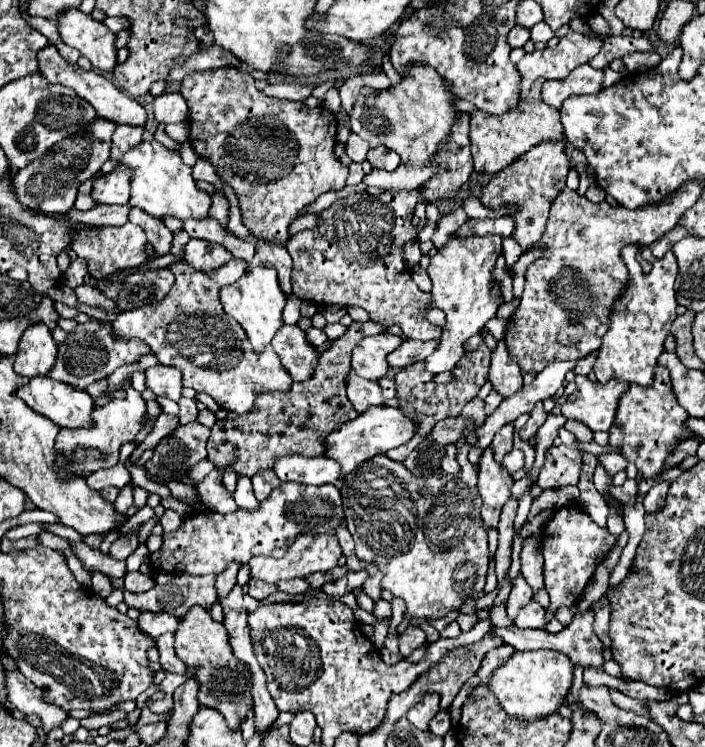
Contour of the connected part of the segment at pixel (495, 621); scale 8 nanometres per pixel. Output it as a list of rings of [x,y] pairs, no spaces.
[[[504,604],[494,607],[489,613],[489,618],[493,626],[508,627],[508,616],[506,613],[506,606]]]

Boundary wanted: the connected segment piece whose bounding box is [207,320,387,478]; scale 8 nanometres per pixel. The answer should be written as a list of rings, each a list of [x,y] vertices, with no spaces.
[[[373,320],[353,322],[341,338],[331,340],[331,346],[321,354],[319,368],[315,368],[315,376],[311,376],[311,380],[293,382],[287,392],[267,392],[259,396],[249,412],[239,414],[233,420],[217,420],[207,442],[209,460],[215,462],[215,468],[223,474],[223,466],[233,466],[239,476],[251,478],[257,470],[271,468],[273,460],[285,454],[321,456],[323,440],[329,432],[333,432],[339,424],[357,418],[357,412],[345,396],[351,352],[361,338],[381,334],[381,330],[387,330],[387,326],[375,324]]]

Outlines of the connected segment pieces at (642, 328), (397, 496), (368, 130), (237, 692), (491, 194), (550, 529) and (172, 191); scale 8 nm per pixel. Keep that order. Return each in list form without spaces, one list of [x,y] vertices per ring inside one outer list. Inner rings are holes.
[[[631,244],[621,252],[621,258],[629,270],[629,282],[623,290],[623,296],[619,296],[615,308],[611,310],[609,330],[603,336],[603,344],[593,366],[599,382],[607,382],[609,378],[621,378],[639,386],[651,386],[653,368],[659,354],[665,350],[663,342],[671,332],[671,322],[677,318],[677,300],[673,290],[673,282],[677,276],[675,254],[669,250],[661,260],[655,260],[655,270],[645,274],[635,260],[637,248],[637,244]]]
[[[469,442],[457,448],[459,474],[445,474],[439,470],[431,476],[415,476],[401,462],[393,462],[385,454],[379,454],[349,472],[339,488],[343,496],[345,524],[355,540],[357,556],[365,562],[373,562],[383,572],[381,588],[389,590],[395,598],[403,598],[409,614],[415,618],[445,618],[485,586],[489,562],[487,530],[479,516],[481,496],[477,490],[477,470],[467,460],[469,450]]]
[[[409,64],[397,86],[357,98],[351,110],[351,130],[367,140],[371,148],[385,146],[395,150],[405,164],[427,166],[437,148],[447,142],[451,124],[457,120],[459,110],[451,104],[453,98],[445,80],[431,66]]]
[[[191,608],[187,616],[179,618],[179,632],[175,632],[175,652],[187,664],[195,666],[195,678],[201,682],[199,704],[219,710],[229,728],[239,728],[245,720],[245,712],[253,708],[251,700],[251,674],[235,658],[225,626],[215,622],[205,608]]]
[[[549,140],[549,142],[537,144],[527,154],[523,154],[519,160],[515,160],[511,166],[501,170],[485,186],[485,190],[481,194],[481,202],[487,208],[499,208],[507,202],[519,204],[519,212],[513,214],[513,220],[515,220],[513,238],[521,244],[523,250],[527,250],[539,242],[541,234],[545,232],[551,202],[565,186],[565,178],[569,172],[569,158],[565,156],[565,146],[567,146],[567,140],[555,140],[555,142]]]
[[[567,506],[555,512],[553,520],[547,524],[543,532],[543,556],[545,556],[545,588],[549,592],[549,610],[555,612],[561,606],[571,608],[587,582],[591,580],[591,574],[595,574],[601,560],[607,558],[611,548],[615,546],[617,538],[607,530],[597,526],[585,512],[577,510],[577,506]]]
[[[143,140],[129,152],[125,152],[119,160],[119,166],[131,170],[131,208],[141,208],[155,218],[175,216],[181,220],[187,218],[207,218],[211,196],[195,188],[195,180],[191,178],[191,168],[183,164],[181,154],[165,148],[157,140]]]

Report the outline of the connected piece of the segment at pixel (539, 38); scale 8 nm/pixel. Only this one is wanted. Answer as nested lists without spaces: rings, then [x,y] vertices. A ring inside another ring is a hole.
[[[539,22],[539,24],[535,24],[535,28],[531,28],[531,38],[535,44],[539,44],[539,42],[547,44],[553,36],[555,36],[553,30],[545,22]]]

